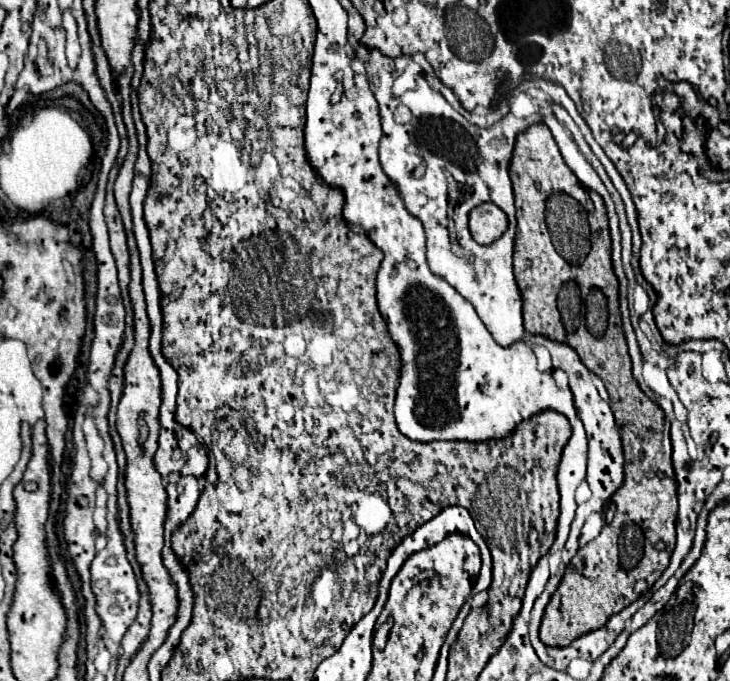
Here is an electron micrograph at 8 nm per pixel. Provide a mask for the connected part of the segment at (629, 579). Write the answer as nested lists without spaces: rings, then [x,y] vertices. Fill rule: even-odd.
[[[623,503],[617,507],[619,509],[613,523],[607,523],[597,539],[589,541],[585,547],[577,551],[577,555],[571,559],[561,579],[559,593],[555,591],[551,595],[551,601],[541,621],[541,641],[545,645],[567,647],[577,637],[601,629],[609,621],[609,617],[613,617],[639,597],[633,591],[635,583],[641,579],[647,581],[649,575],[653,575],[653,571],[657,569],[657,565],[659,567],[663,565],[659,563],[661,557],[657,557],[659,551],[653,551],[645,541],[645,531],[639,529],[639,521],[635,523],[633,519],[629,521],[623,519],[627,507]],[[621,533],[623,533],[623,553],[619,549]]]

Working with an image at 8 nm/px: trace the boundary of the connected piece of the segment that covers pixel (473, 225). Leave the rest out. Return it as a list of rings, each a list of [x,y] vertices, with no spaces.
[[[481,203],[469,213],[469,229],[477,243],[495,243],[509,227],[507,215],[495,203]]]

